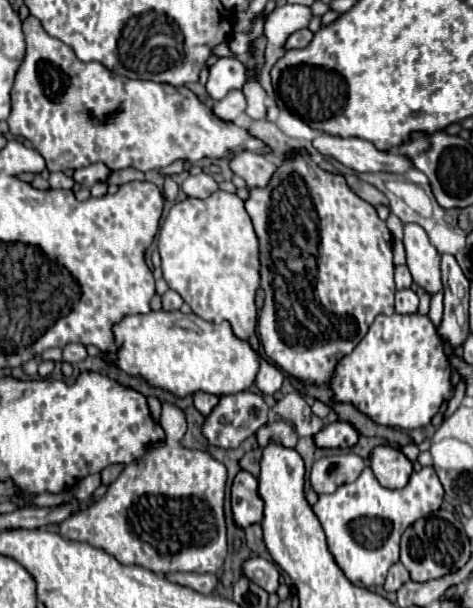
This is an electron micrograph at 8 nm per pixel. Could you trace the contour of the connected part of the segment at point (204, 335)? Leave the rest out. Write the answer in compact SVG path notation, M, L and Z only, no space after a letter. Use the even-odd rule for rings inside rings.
M151 311L147 315L127 315L113 325L117 351L103 353L107 365L115 365L131 377L143 377L147 385L187 397L197 391L217 397L249 389L259 371L259 355L247 341L233 335L231 325L209 323L195 313Z

